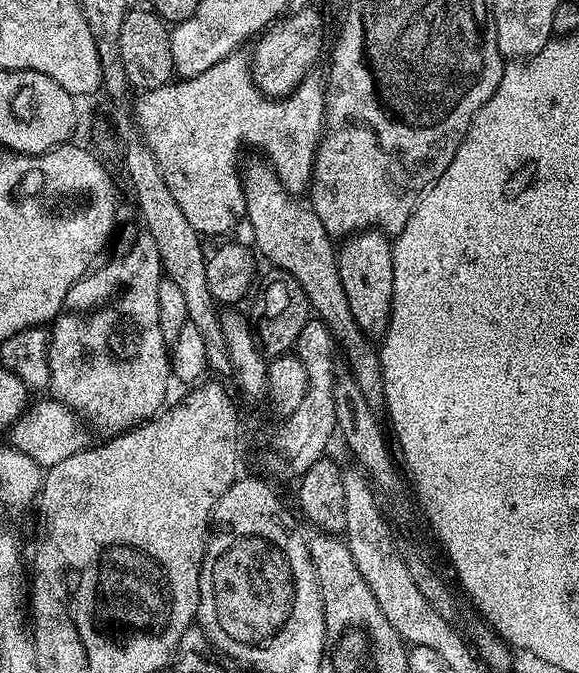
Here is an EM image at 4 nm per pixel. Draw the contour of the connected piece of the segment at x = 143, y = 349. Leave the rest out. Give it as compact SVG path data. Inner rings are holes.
M141 238L121 260L110 261L102 272L104 276L118 277L126 285L122 299L112 306L112 312L100 312L92 320L56 317L60 328L52 324L48 338L48 383L51 395L71 408L85 425L108 432L104 434L119 434L153 419L165 407L164 399L168 396L170 348L162 338L162 326L158 326L158 286L162 279L158 246L150 239Z

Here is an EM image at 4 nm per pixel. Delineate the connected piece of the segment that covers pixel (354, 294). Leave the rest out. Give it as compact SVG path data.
M369 230L355 233L339 245L336 261L338 274L342 274L342 290L346 290L346 302L354 313L354 322L373 342L383 341L392 317L394 298L393 241L383 232Z

